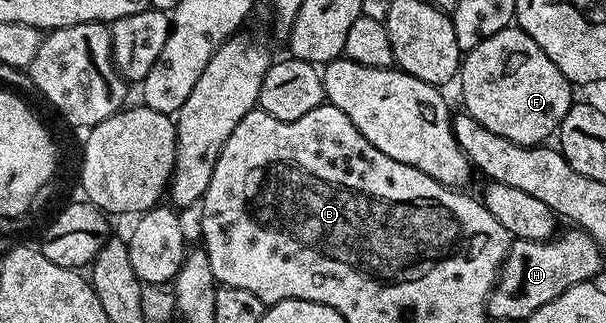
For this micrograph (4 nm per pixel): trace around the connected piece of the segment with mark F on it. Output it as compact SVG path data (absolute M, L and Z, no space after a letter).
M510 27L483 39L479 47L464 54L459 70L461 101L464 112L470 113L487 131L503 135L520 145L548 142L561 128L570 105L574 104L574 86L547 59L547 51L519 27Z

